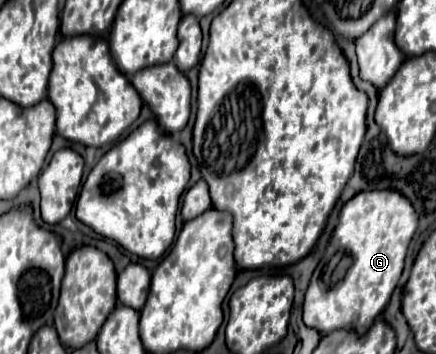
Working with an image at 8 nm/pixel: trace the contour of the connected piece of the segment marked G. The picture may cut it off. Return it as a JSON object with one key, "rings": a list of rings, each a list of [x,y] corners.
{"rings":[[[390,189],[356,193],[340,211],[326,253],[310,279],[304,299],[304,323],[320,333],[338,327],[366,331],[390,301],[416,227],[418,215],[402,193]]]}

